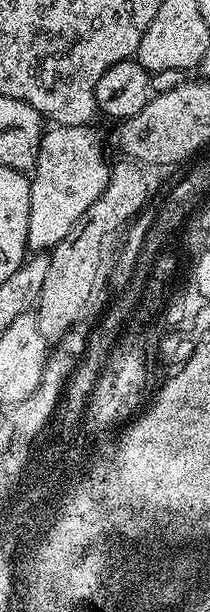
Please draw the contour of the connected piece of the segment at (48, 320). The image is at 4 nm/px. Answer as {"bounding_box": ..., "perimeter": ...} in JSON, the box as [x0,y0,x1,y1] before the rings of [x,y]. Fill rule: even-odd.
{"bounding_box":[36,162,142,342],"perimeter":[[[119,162],[118,165],[115,163],[111,167],[104,194],[100,194],[100,198],[96,198],[96,202],[92,202],[92,206],[88,206],[88,210],[84,210],[80,222],[76,222],[76,226],[72,226],[72,230],[68,230],[68,234],[64,234],[64,238],[60,238],[60,242],[50,252],[48,274],[44,278],[44,290],[40,290],[40,298],[36,305],[40,334],[44,334],[47,342],[63,340],[66,332],[78,320],[87,315],[90,299],[105,264],[106,245],[113,243],[113,234],[118,227],[121,227],[122,220],[129,216],[131,212],[134,212],[138,204],[141,204],[142,193],[142,180],[141,176],[138,176],[138,172],[128,167],[126,162]]]}

